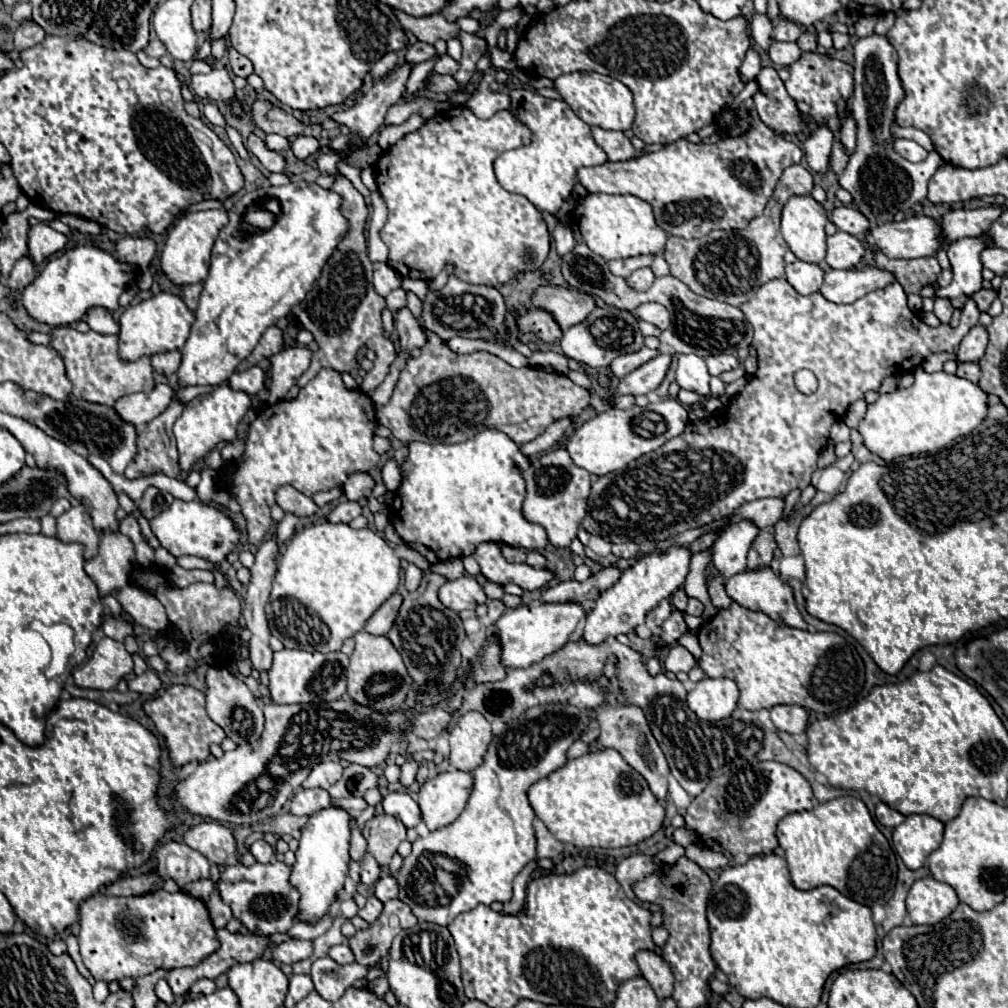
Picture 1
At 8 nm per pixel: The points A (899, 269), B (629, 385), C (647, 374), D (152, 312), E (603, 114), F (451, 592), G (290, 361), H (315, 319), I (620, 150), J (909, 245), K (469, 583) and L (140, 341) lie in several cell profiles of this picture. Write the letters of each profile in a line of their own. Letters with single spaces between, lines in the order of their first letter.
A
B C
D L
E
F K
G
H
I
J

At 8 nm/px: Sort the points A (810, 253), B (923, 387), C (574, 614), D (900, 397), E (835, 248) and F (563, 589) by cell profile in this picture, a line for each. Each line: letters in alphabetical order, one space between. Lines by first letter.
A
B D
C
E
F

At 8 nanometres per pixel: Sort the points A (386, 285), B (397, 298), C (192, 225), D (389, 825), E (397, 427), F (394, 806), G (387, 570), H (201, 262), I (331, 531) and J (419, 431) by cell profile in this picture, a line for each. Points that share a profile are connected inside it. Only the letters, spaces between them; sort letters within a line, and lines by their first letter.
A
B
C H
D
E J
F
G I

